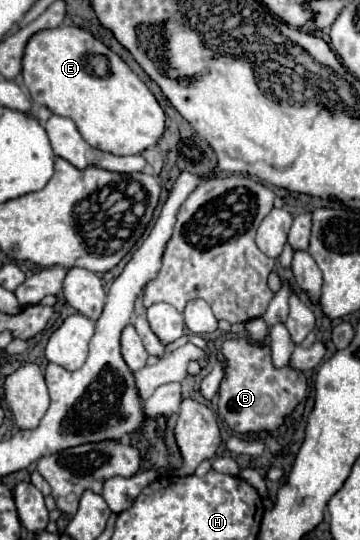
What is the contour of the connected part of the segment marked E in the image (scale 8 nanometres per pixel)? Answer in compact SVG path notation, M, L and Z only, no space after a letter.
M73 25L55 29L43 29L29 37L23 53L23 83L35 103L45 105L51 113L71 117L81 137L95 149L115 155L135 155L147 147L157 145L157 139L165 129L165 113L149 87L129 69L129 65L111 51L103 41L93 37L89 31Z

